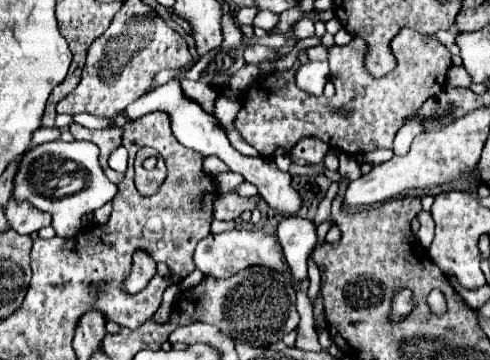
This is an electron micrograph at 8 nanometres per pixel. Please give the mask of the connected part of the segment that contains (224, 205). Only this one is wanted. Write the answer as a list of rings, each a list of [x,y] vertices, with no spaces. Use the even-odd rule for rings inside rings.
[[[232,192],[220,194],[214,202],[214,218],[218,218],[218,220],[238,220],[244,210],[254,210],[258,206],[258,202],[260,202],[258,196],[240,198]]]

